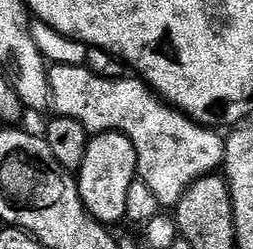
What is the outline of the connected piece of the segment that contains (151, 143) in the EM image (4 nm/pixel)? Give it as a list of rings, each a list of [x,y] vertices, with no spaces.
[[[57,64],[46,69],[45,75],[49,85],[49,104],[55,116],[64,116],[69,120],[76,120],[87,134],[101,132],[119,132],[129,138],[135,148],[135,162],[137,176],[153,190],[153,198],[167,210],[174,209],[180,198],[192,188],[203,176],[212,175],[222,165],[224,137],[218,136],[218,131],[207,126],[200,126],[196,121],[188,118],[184,113],[168,106],[142,79],[107,80],[103,76],[93,74],[86,66],[74,64]]]

